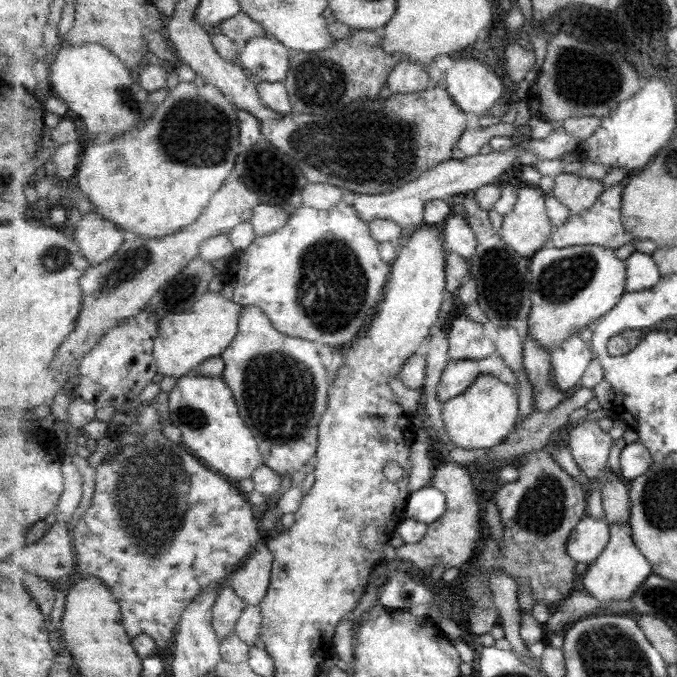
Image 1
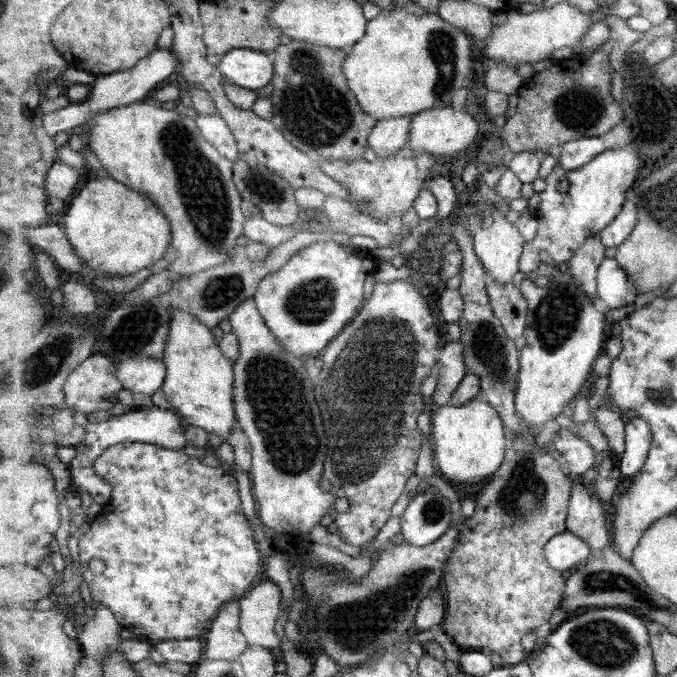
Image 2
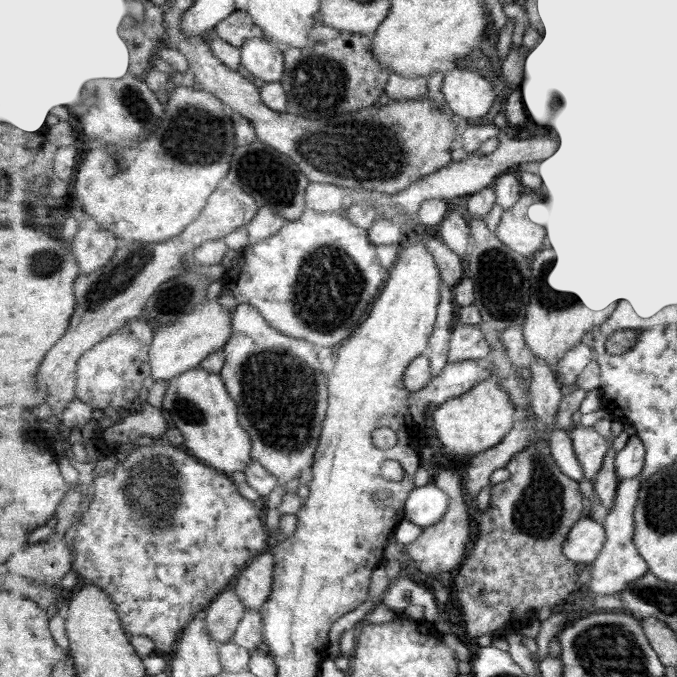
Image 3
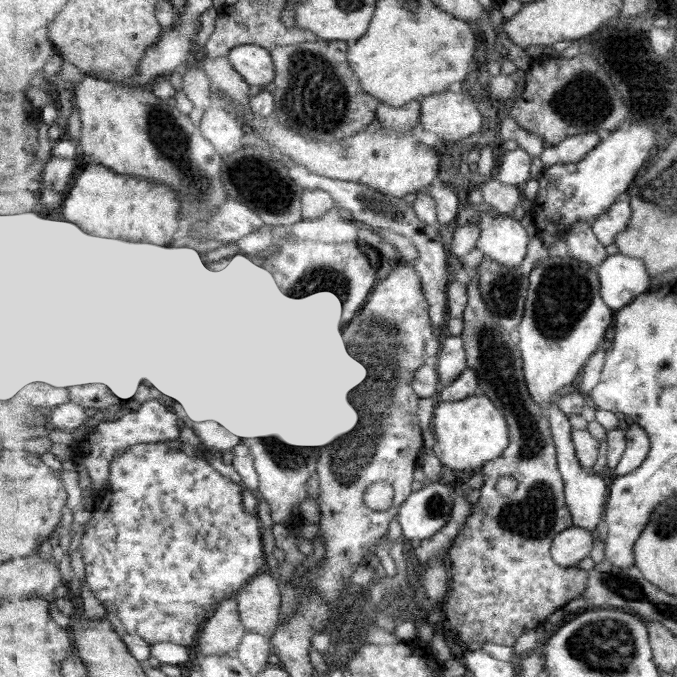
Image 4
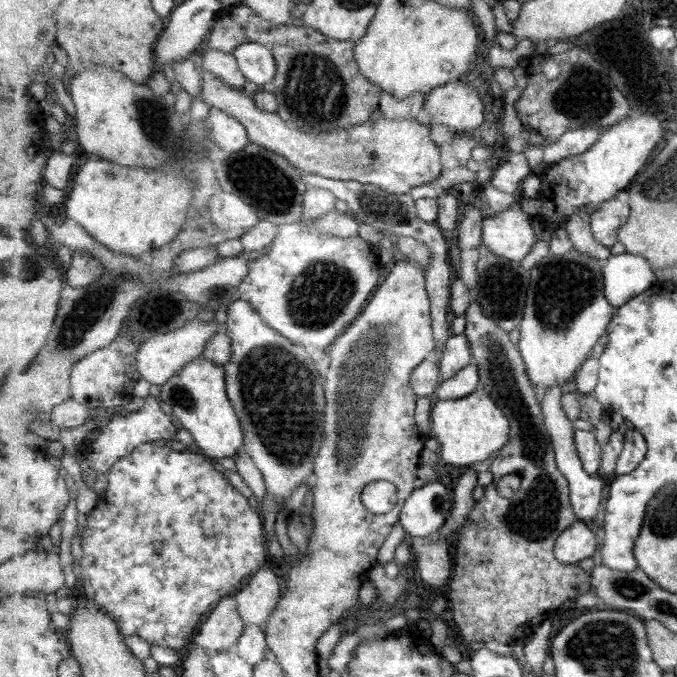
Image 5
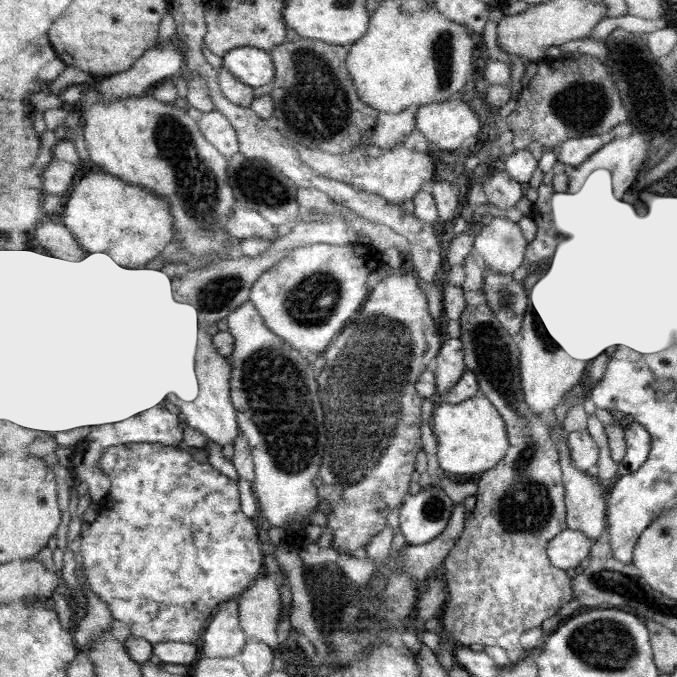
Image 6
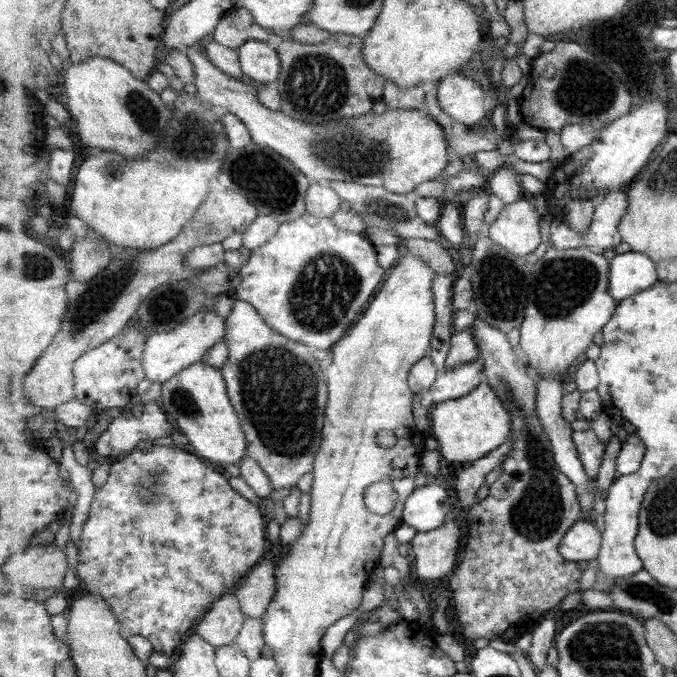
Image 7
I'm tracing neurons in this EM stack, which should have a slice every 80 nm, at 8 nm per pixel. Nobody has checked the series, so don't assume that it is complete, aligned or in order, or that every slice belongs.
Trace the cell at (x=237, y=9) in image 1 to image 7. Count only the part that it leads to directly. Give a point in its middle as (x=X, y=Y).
(x=200, y=18)

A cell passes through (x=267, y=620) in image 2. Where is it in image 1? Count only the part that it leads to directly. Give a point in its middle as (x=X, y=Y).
(x=252, y=581)

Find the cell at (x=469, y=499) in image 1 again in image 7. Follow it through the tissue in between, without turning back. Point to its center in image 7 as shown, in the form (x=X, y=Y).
(x=437, y=553)

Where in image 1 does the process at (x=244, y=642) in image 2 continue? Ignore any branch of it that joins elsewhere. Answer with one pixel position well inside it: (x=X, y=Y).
(x=229, y=607)

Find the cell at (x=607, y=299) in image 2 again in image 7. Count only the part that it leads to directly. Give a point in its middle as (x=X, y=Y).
(x=631, y=272)

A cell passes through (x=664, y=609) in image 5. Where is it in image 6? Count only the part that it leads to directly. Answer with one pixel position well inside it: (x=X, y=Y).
(x=608, y=584)

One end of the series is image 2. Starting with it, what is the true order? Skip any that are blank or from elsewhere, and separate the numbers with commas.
2, 6, 4, 5, 7, 3, 1

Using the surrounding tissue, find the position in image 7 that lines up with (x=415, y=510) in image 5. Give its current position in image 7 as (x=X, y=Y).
(x=415, y=510)

